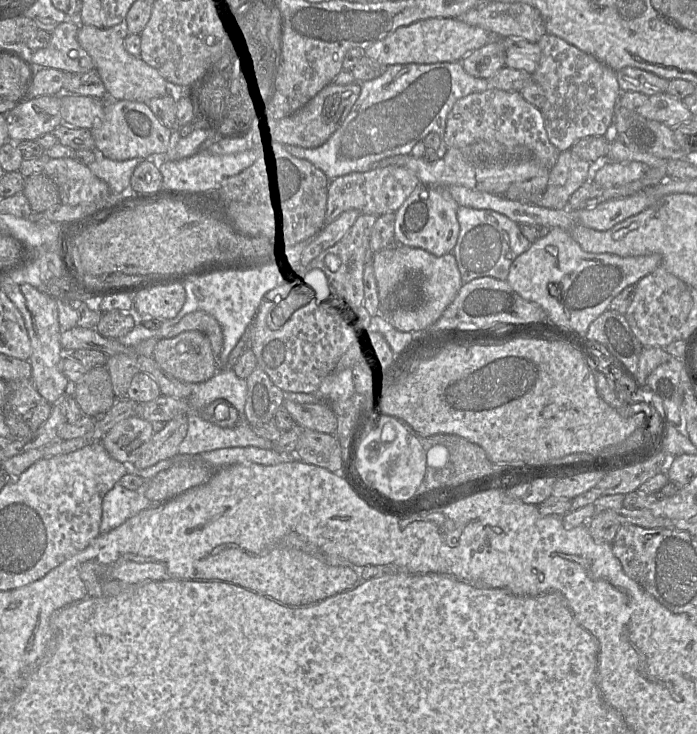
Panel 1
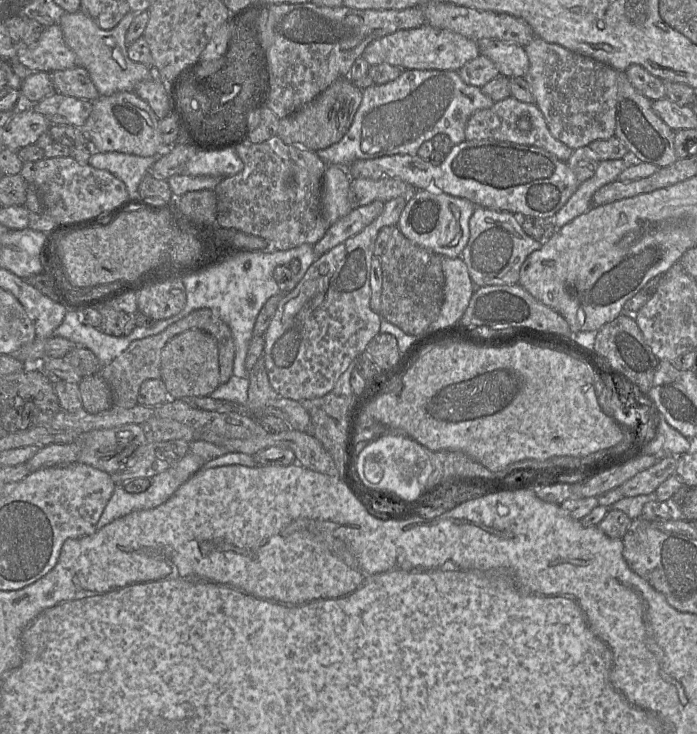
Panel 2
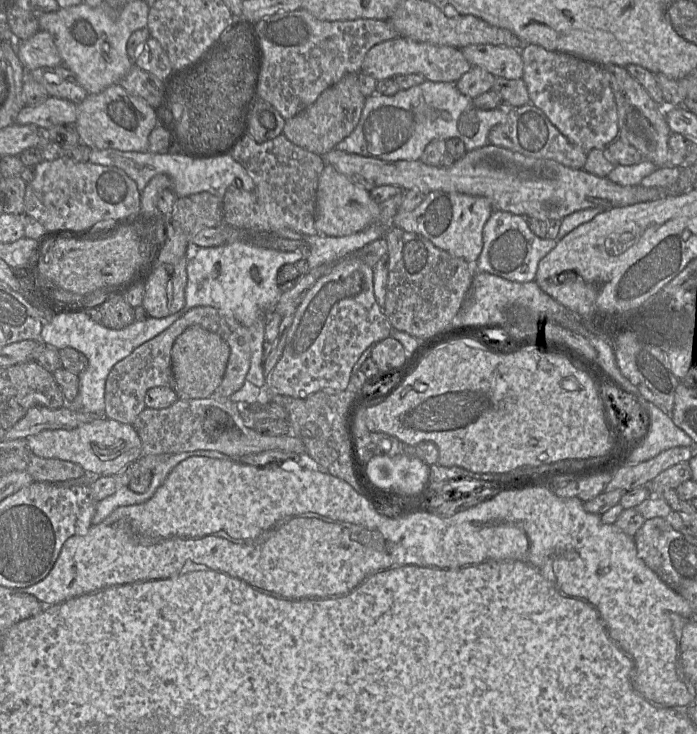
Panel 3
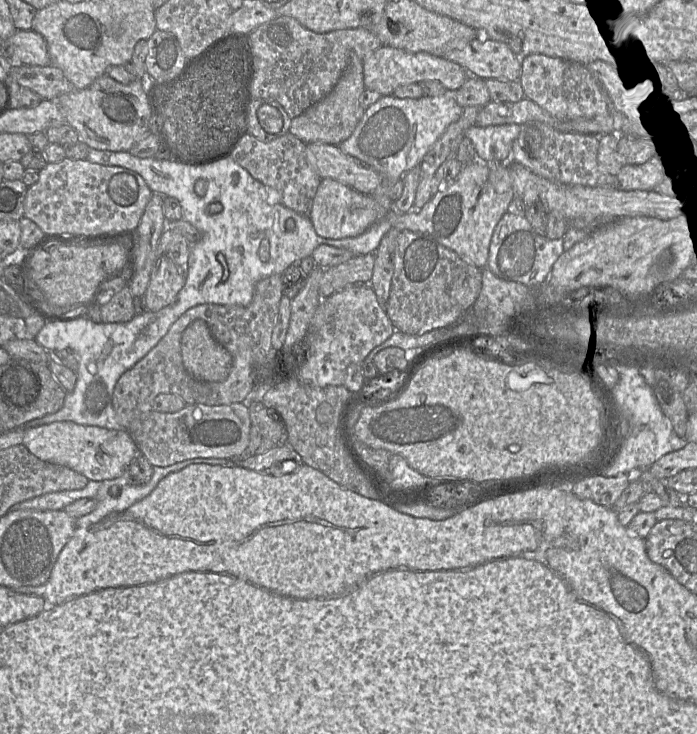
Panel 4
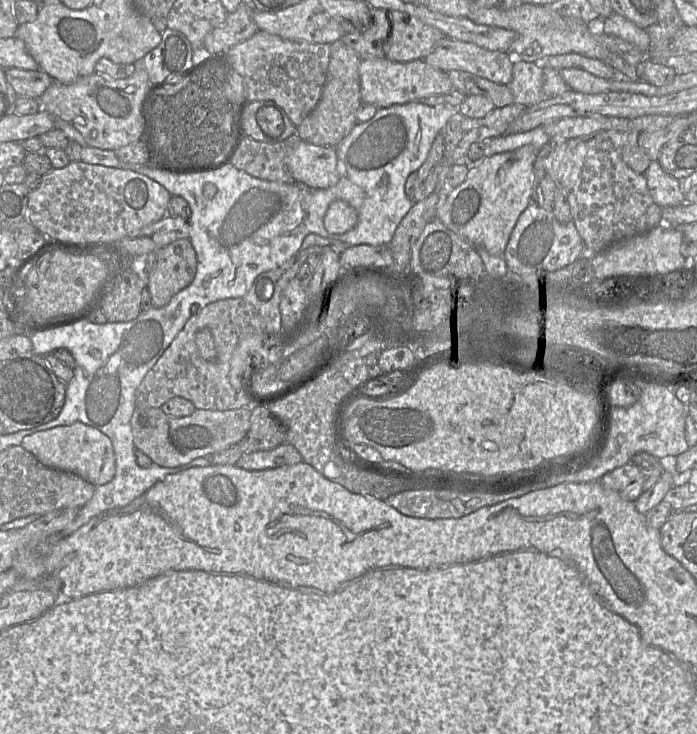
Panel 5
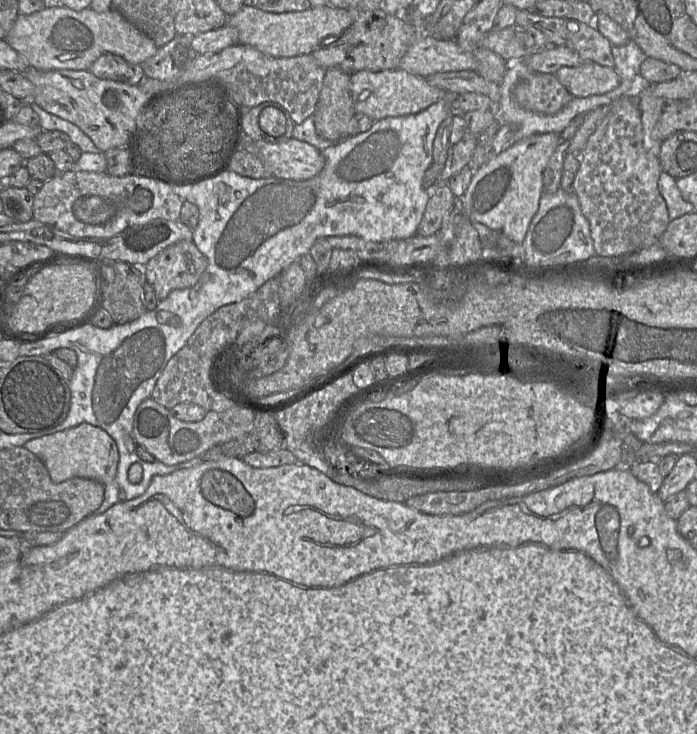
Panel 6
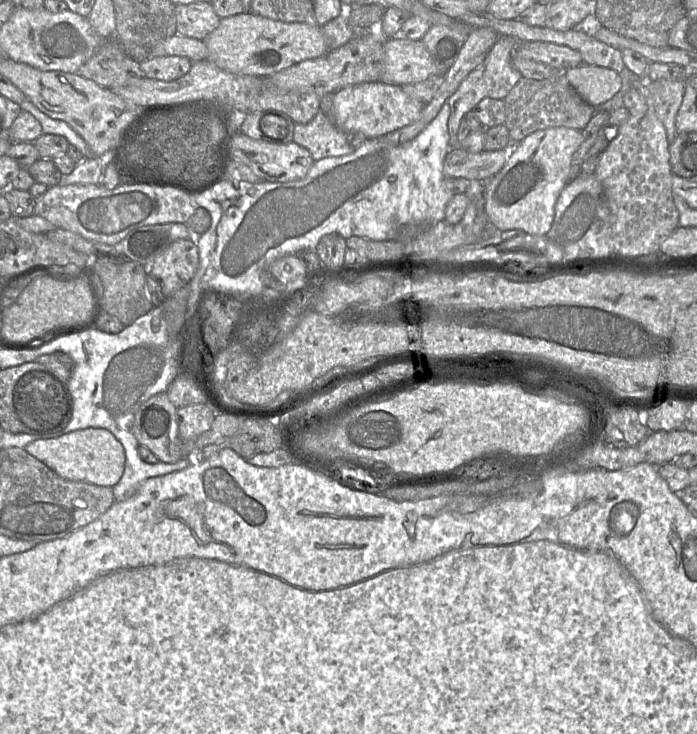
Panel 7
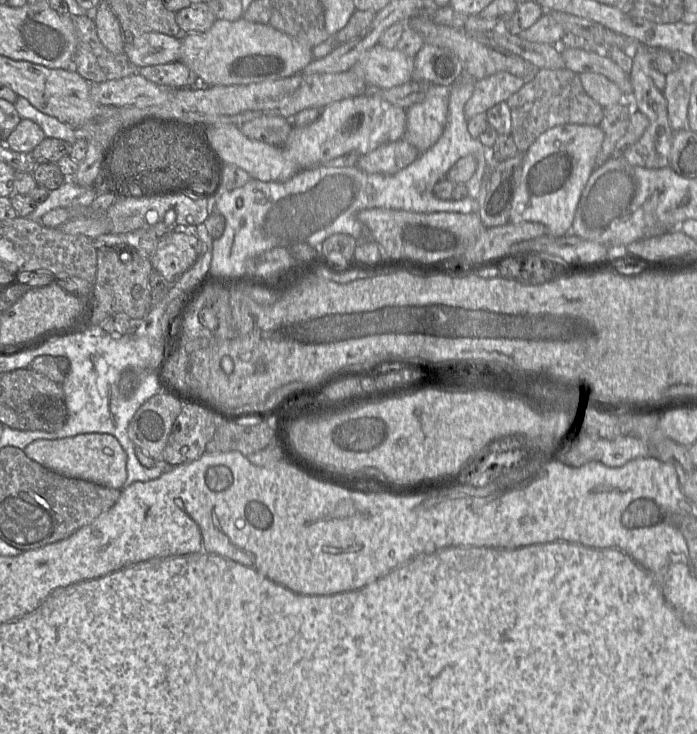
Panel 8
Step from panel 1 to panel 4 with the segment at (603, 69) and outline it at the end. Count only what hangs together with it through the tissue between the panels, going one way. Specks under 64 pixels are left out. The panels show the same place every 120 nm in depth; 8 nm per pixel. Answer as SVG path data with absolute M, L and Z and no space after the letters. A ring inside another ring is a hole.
M543 54L522 58L519 81L525 97L558 118L594 117L611 112L611 94L594 71L582 63Z

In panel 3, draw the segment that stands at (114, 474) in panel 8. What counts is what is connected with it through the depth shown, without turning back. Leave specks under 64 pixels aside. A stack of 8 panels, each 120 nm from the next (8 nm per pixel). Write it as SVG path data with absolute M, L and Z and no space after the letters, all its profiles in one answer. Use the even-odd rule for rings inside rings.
M107 417L73 429L43 430L28 437L27 444L28 449L39 457L73 462L95 477L118 474L142 456L142 442L133 425Z

